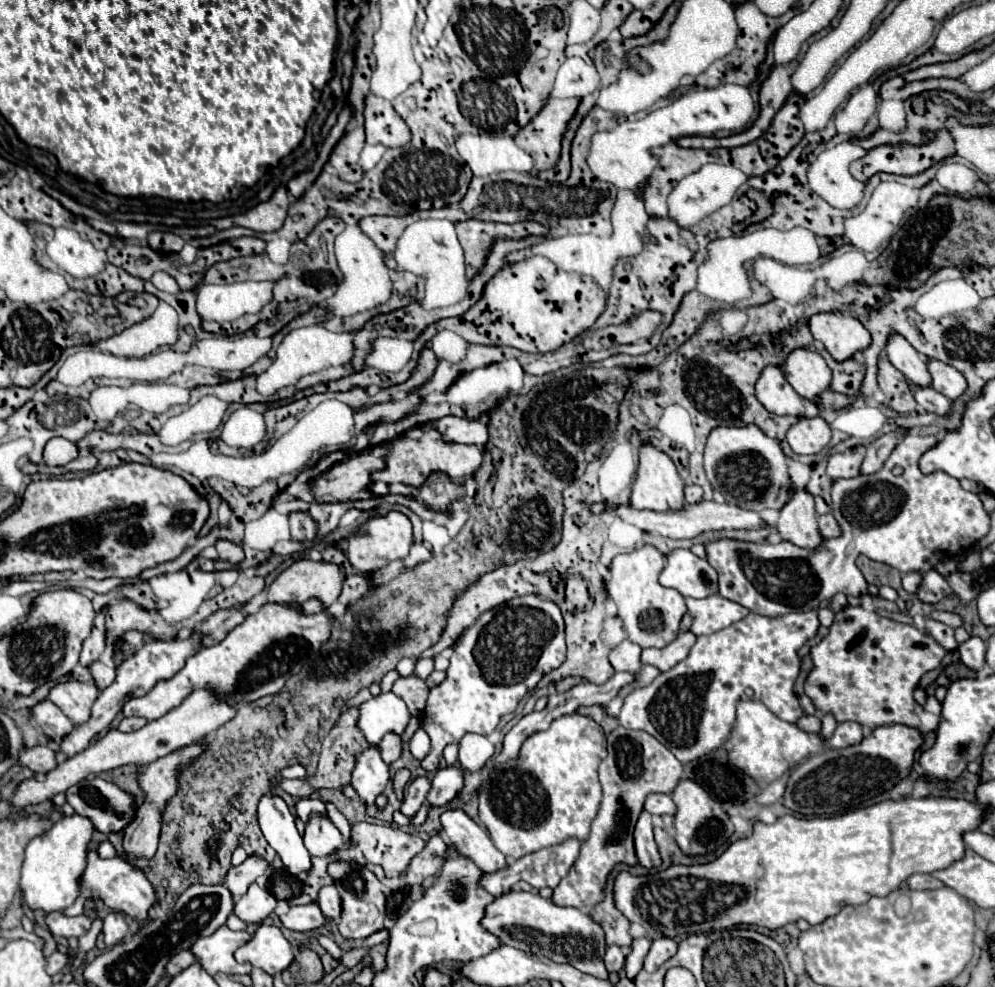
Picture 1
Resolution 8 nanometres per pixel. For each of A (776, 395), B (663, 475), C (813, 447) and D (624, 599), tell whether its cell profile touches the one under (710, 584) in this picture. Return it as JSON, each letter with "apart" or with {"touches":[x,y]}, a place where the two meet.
{"A":"apart","B":"apart","C":"apart","D":{"touches":[668,586]}}

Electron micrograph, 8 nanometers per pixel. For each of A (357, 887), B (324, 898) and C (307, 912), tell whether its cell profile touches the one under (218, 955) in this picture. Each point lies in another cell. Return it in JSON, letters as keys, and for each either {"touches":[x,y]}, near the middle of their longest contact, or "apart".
{"A":"apart","B":"apart","C":"apart"}

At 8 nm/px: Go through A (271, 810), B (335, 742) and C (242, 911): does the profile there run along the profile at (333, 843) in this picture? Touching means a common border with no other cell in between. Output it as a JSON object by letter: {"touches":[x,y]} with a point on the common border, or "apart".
{"A":{"touches":[306,847]},"B":"apart","C":"apart"}

